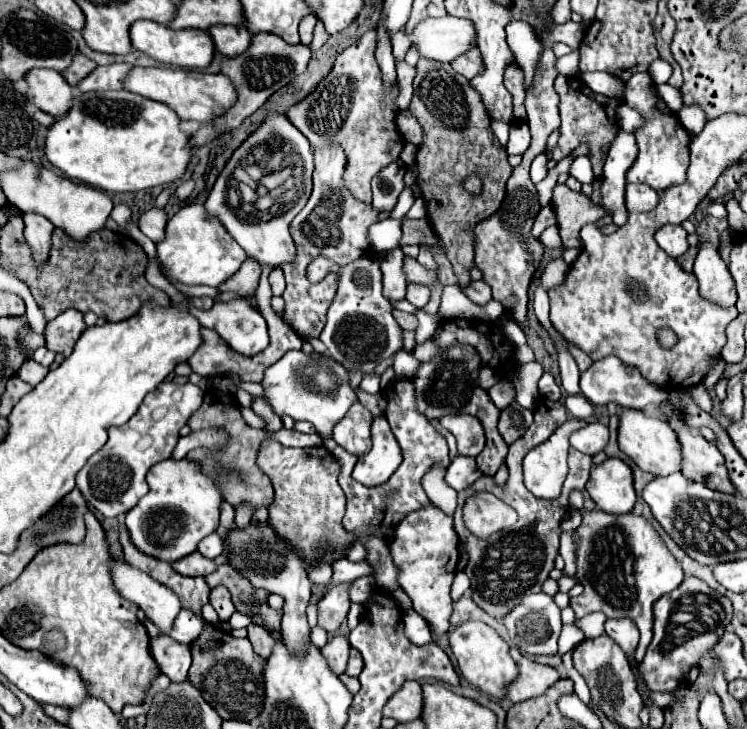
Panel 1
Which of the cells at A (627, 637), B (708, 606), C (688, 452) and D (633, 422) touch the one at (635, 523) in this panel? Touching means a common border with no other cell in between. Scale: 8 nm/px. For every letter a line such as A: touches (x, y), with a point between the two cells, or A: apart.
A: touches (636, 628)
B: touches (653, 617)
C: apart
D: apart

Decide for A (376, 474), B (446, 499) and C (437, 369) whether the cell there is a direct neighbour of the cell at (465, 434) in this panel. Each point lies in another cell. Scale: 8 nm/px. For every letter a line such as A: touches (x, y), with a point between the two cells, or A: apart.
A: apart
B: apart
C: touches (476, 420)

